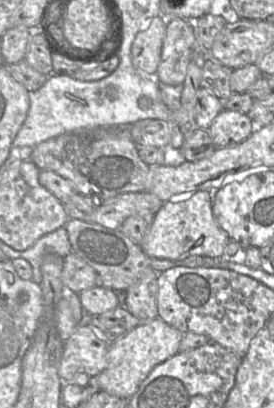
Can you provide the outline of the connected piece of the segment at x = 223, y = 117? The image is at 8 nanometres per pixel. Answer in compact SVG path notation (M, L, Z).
M222 110L208 128L217 148L242 142L252 133L252 121L247 114Z

